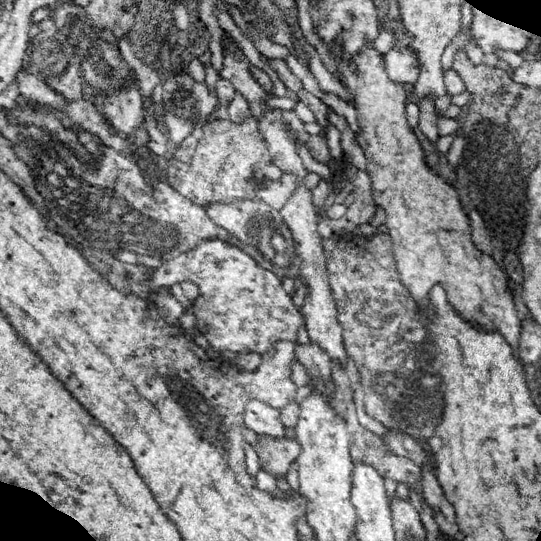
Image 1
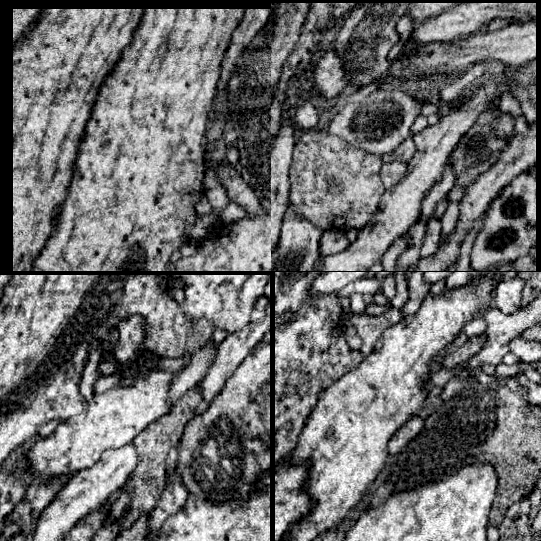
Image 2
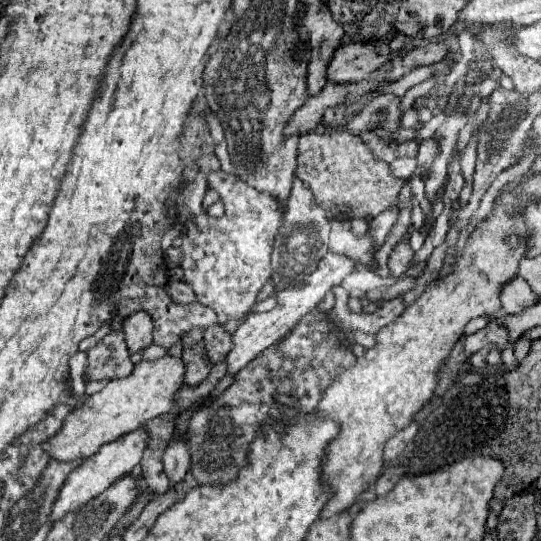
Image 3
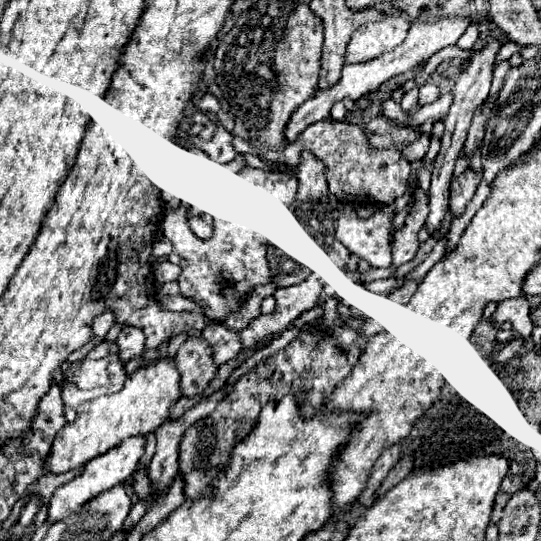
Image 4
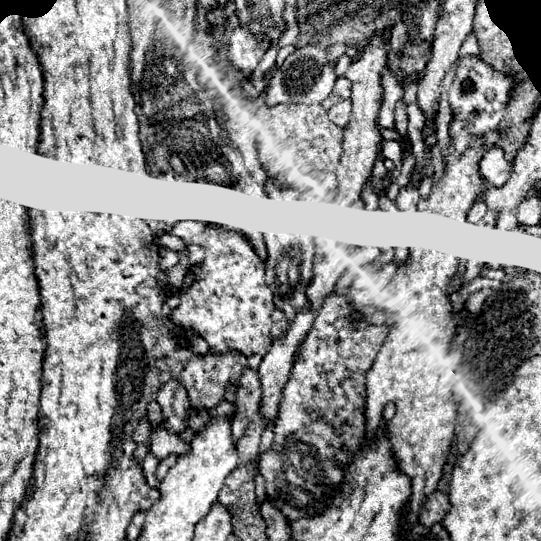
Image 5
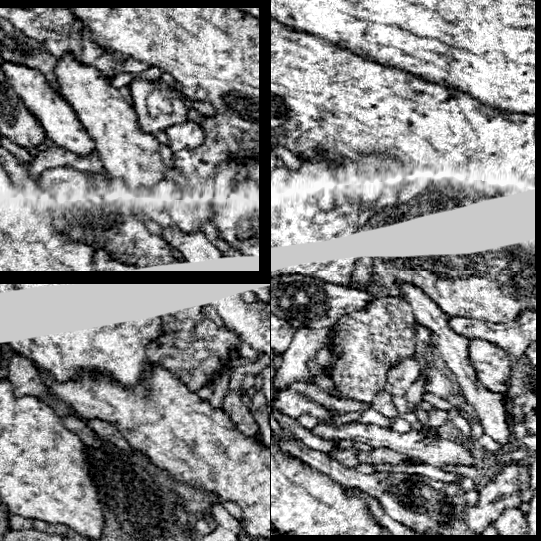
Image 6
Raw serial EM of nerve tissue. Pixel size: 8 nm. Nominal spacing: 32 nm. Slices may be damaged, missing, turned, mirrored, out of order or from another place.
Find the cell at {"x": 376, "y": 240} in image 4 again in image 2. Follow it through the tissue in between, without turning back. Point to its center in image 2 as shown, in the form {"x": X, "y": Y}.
{"x": 335, "y": 240}

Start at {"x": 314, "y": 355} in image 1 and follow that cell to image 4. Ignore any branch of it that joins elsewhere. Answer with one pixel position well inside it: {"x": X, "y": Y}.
{"x": 228, "y": 344}

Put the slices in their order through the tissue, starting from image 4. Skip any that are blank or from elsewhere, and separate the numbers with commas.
4, 6, 3, 1, 5, 2

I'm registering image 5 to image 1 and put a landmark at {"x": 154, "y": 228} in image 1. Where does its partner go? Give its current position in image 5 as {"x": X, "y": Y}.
{"x": 212, "y": 156}

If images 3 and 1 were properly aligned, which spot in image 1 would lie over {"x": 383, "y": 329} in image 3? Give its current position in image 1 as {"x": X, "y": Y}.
{"x": 374, "y": 197}

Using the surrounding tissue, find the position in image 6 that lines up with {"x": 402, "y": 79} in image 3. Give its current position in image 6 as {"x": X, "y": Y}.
{"x": 471, "y": 403}

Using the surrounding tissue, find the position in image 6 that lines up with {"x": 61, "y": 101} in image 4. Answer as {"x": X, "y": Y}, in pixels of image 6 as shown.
{"x": 422, "y": 44}

